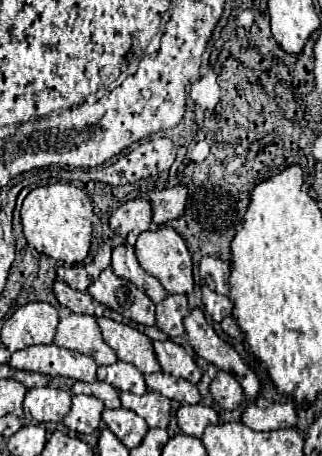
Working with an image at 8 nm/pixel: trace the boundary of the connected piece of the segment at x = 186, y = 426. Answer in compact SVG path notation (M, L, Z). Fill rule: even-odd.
M201 403L195 405L183 405L177 411L177 425L185 435L201 437L205 427L209 424L219 424L219 417L215 409L204 406Z

